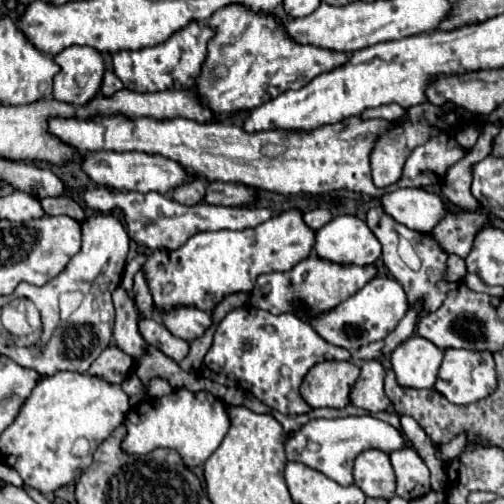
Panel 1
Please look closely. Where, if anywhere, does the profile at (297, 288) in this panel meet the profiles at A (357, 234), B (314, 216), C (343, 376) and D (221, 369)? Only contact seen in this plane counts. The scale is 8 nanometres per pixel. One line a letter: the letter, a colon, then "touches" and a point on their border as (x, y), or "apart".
A: touches (342, 263)
B: apart
C: apart
D: touches (270, 311)

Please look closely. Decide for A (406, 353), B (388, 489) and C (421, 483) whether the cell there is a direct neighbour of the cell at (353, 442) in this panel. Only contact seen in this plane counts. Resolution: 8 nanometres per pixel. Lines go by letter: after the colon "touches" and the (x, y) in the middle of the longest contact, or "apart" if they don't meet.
A: apart
B: touches (360, 453)
C: touches (398, 449)

